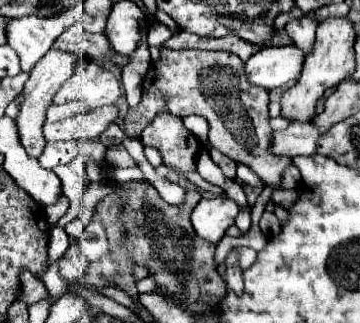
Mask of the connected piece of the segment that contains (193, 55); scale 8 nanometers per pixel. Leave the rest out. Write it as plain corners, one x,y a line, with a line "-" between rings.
160,51
160,61
152,63
148,69
148,75
142,83
142,101
136,109
130,109
126,115
126,133
128,137
138,137
142,129
152,121
152,117
160,111
170,111
172,115
186,117
186,115
200,115
210,125
210,141
212,147
224,153
226,157
234,159
236,163
244,163
250,167
264,185
272,189
284,189
282,187
282,175
286,167
292,165
290,157
280,157
272,153
272,127
270,127
270,115
268,115
268,91
254,87
244,77
244,61
226,51

